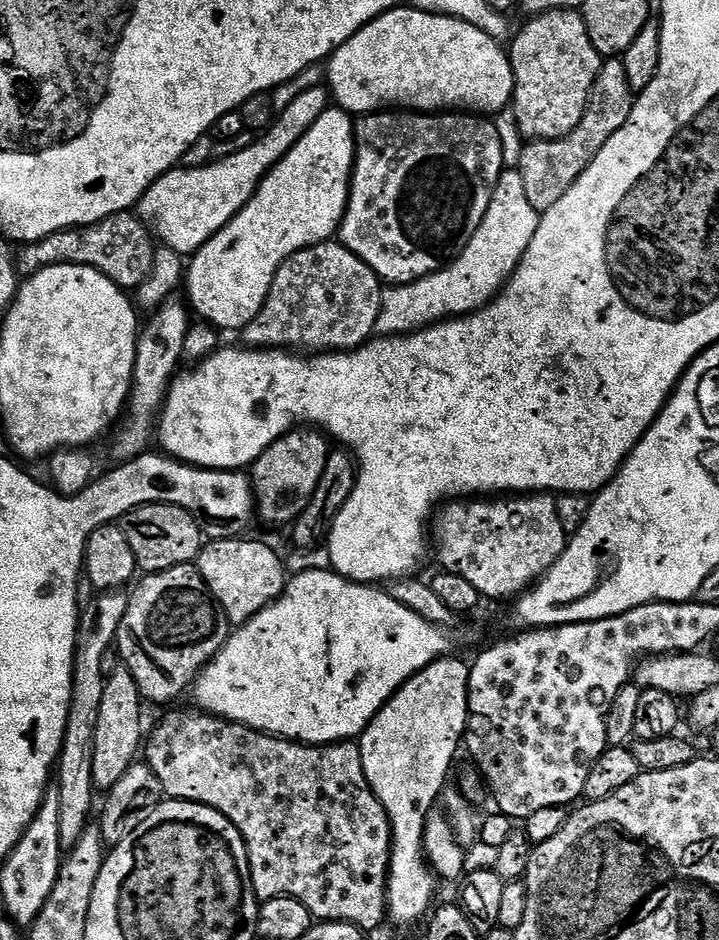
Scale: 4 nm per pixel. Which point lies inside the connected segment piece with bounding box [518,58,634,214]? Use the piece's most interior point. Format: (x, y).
(549, 167)

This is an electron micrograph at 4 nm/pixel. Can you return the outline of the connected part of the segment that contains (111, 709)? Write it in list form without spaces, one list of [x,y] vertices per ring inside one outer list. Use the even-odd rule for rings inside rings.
[[[117,666],[113,672],[111,669],[107,673],[104,681],[104,689],[102,690],[102,707],[98,714],[98,734],[94,734],[92,782],[97,789],[107,790],[112,788],[114,782],[118,782],[118,778],[122,778],[122,774],[126,774],[126,770],[130,770],[130,766],[137,763],[138,756],[136,756],[136,751],[139,748],[141,751],[142,737],[145,735],[143,706],[145,707],[142,703],[140,691],[138,690],[138,682],[134,682],[134,674],[130,674],[130,670],[123,666]]]

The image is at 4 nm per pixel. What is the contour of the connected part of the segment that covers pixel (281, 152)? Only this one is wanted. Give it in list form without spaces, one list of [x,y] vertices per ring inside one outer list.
[[[317,86],[298,94],[290,106],[279,109],[270,127],[260,136],[265,135],[261,140],[253,139],[246,147],[229,151],[229,156],[213,159],[203,167],[177,166],[159,176],[142,194],[134,209],[135,215],[163,247],[172,248],[185,258],[191,257],[248,205],[268,171],[288,155],[309,126],[318,122],[320,115],[329,107],[327,87]]]

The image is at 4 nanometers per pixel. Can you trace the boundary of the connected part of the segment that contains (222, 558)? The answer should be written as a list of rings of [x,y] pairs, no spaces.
[[[248,539],[208,540],[198,557],[202,578],[232,626],[244,624],[263,608],[269,608],[284,593],[286,583],[284,564],[279,554],[260,540]]]

